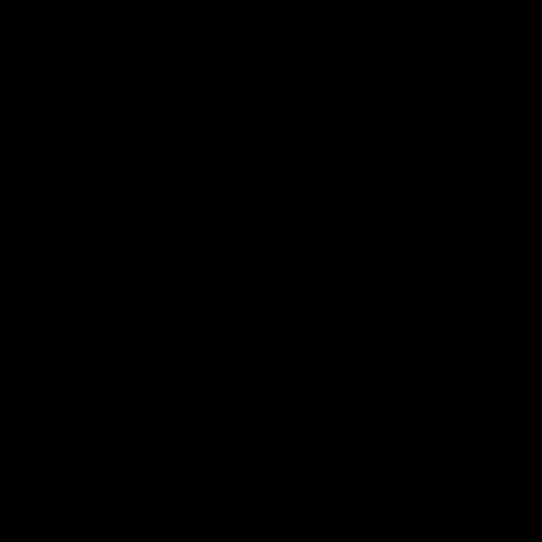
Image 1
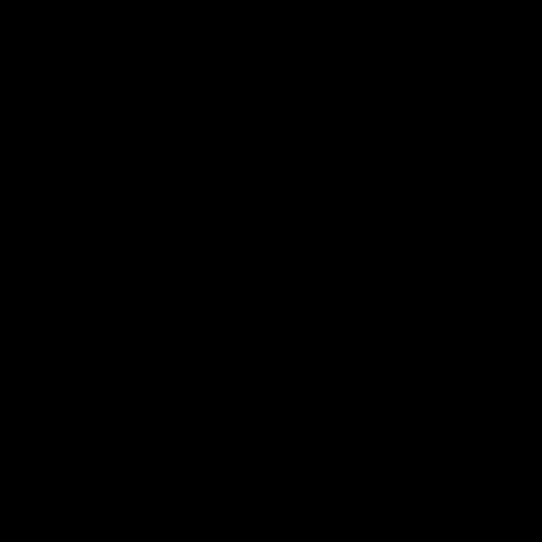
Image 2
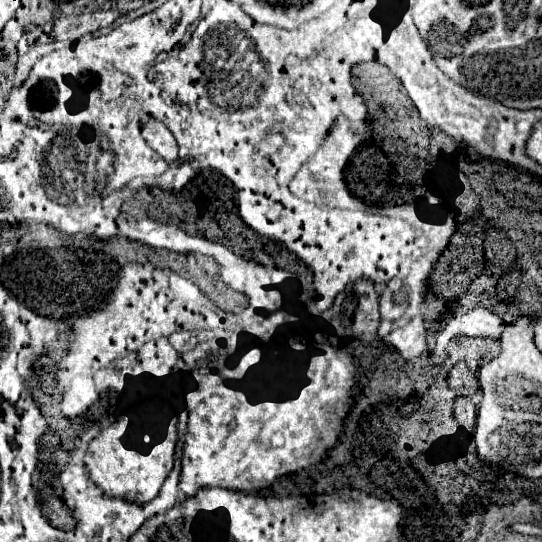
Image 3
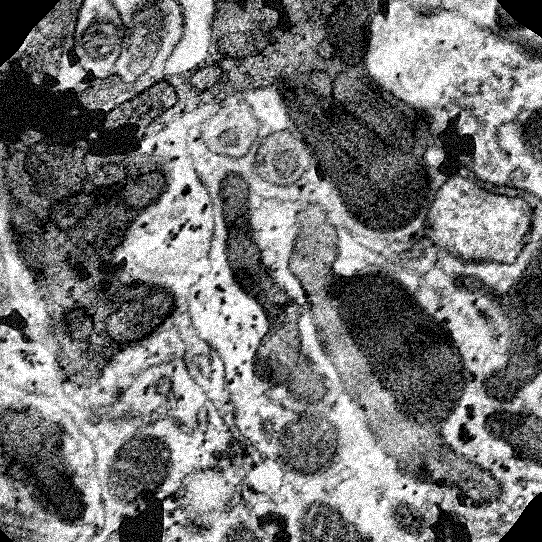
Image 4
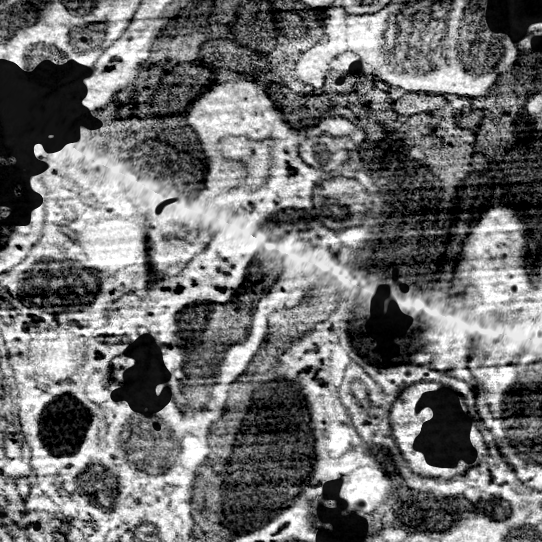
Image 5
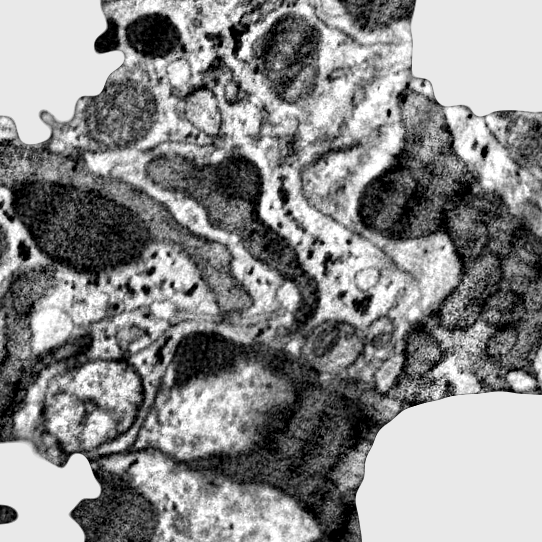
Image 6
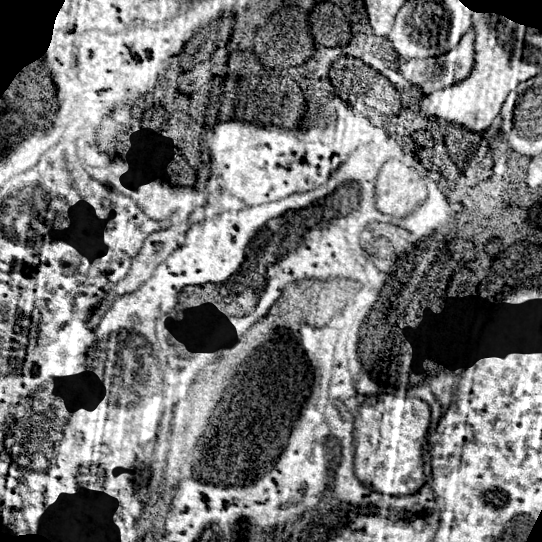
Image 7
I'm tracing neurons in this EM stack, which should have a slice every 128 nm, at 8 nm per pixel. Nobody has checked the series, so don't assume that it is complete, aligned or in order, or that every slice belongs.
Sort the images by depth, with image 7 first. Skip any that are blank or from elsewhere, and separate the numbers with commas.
7, 4, 5, 6, 3

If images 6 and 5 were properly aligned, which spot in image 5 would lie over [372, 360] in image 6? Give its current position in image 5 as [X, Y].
[336, 154]

